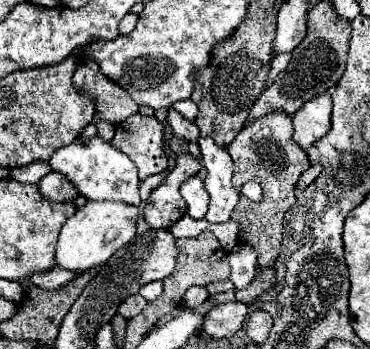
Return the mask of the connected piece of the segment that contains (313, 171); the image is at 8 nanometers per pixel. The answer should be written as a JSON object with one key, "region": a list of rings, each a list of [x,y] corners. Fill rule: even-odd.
{"region":[[[312,161],[312,165],[310,165],[302,175],[300,175],[300,179],[298,179],[298,187],[300,187],[300,189],[306,189],[306,187],[308,187],[316,177],[318,177],[320,171],[322,171],[322,165]]]}

